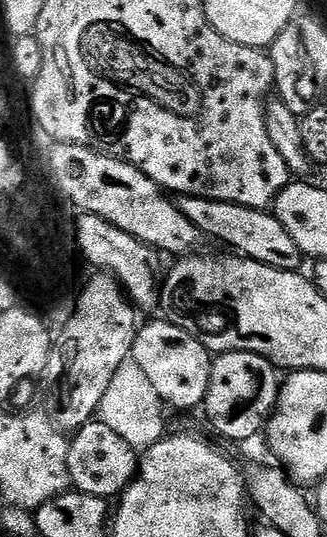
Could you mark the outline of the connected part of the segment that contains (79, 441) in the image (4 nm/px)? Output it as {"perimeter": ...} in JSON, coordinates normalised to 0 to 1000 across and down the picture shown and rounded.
{"perimeter":[[[294,784],[272,786],[211,818],[217,907],[321,931],[361,926],[410,896],[425,877],[428,853],[428,842],[404,834],[367,808],[333,799],[333,793]]]}

